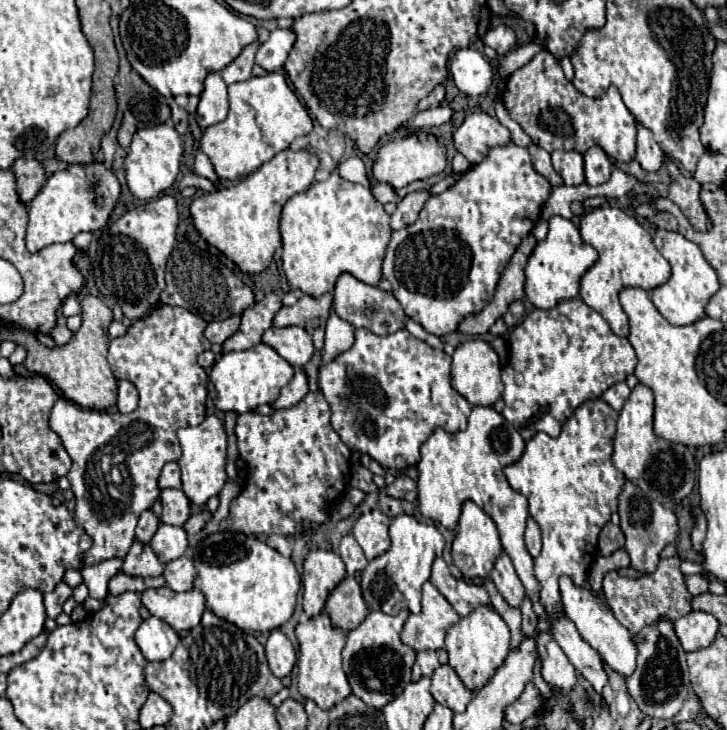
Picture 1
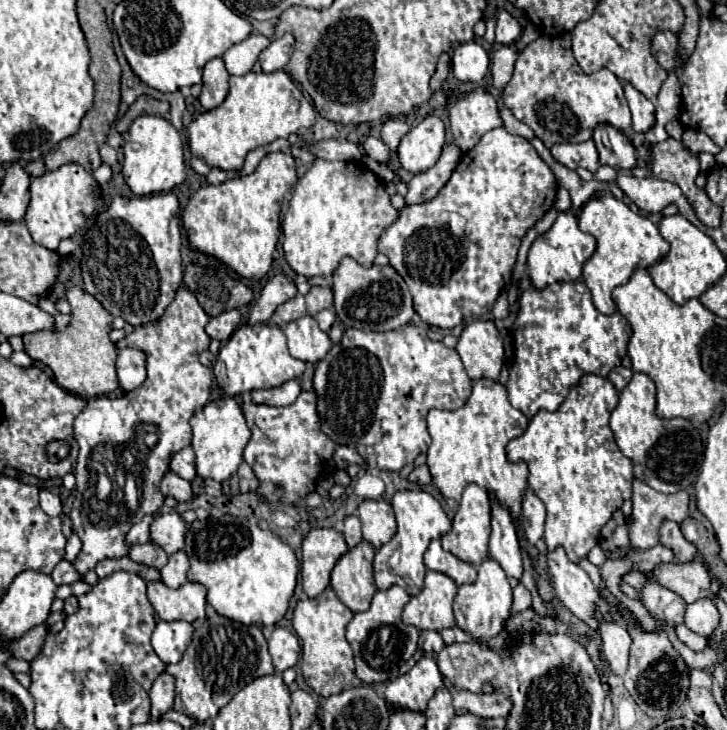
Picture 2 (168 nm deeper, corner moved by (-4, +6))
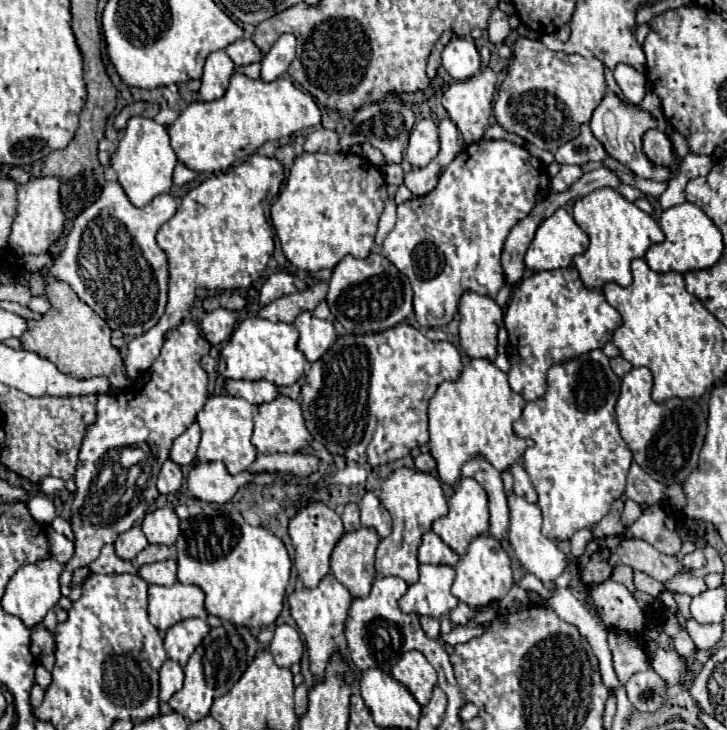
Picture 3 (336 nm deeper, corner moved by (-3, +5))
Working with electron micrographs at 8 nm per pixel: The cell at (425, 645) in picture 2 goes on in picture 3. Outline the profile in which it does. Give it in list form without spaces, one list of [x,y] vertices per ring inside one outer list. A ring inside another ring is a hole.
[[[420,617],[420,623],[422,623],[422,629],[426,631],[428,637],[440,637],[440,619],[434,619],[434,617]]]

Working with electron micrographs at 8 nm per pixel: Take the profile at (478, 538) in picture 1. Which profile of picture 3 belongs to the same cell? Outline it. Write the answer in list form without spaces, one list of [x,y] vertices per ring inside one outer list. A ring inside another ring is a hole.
[[[462,477],[456,487],[454,487],[454,493],[452,497],[448,499],[448,515],[444,515],[442,519],[436,519],[432,523],[432,531],[436,535],[442,535],[442,541],[452,549],[456,551],[458,555],[464,555],[466,553],[466,547],[468,543],[478,537],[478,535],[484,535],[488,533],[488,497],[486,497],[486,491],[482,489],[482,485],[476,481],[476,479],[470,479],[470,477]]]

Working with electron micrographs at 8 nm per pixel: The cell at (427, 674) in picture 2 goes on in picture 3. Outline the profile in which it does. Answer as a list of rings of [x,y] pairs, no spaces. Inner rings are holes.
[[[408,651],[392,667],[392,675],[410,689],[420,705],[426,705],[436,685],[436,671],[420,651]]]

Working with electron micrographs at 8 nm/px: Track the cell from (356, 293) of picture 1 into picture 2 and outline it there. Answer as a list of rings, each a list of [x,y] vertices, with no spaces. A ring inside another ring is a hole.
[[[343,258],[333,274],[333,294],[335,294],[335,314],[345,326],[357,330],[387,332],[407,324],[415,310],[411,294],[403,278],[391,266],[371,266],[363,268],[353,258]]]

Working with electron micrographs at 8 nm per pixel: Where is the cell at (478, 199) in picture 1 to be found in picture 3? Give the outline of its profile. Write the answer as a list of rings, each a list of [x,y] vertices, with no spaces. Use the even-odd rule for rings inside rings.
[[[478,141],[478,143],[472,143],[468,145],[464,151],[460,151],[456,155],[456,159],[450,163],[450,167],[446,167],[446,171],[440,175],[438,179],[438,185],[434,191],[422,195],[422,197],[416,197],[416,199],[410,199],[402,205],[398,205],[398,217],[396,217],[396,225],[394,229],[386,235],[384,243],[382,243],[382,253],[410,279],[410,285],[412,285],[412,291],[414,291],[414,313],[416,313],[416,319],[422,327],[444,327],[452,321],[454,313],[458,311],[458,301],[460,301],[460,295],[464,291],[476,291],[480,295],[490,295],[490,297],[496,297],[498,289],[504,285],[504,271],[502,271],[502,263],[500,263],[500,253],[502,253],[502,247],[504,247],[504,241],[510,233],[510,229],[520,221],[524,219],[532,207],[546,199],[546,195],[550,193],[550,177],[546,173],[546,165],[538,159],[534,159],[524,147],[518,147],[518,145],[512,145],[508,141]]]

